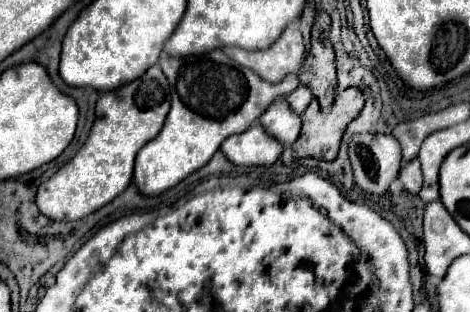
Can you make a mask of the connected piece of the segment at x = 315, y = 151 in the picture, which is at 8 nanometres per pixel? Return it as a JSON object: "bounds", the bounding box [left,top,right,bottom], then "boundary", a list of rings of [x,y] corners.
{"bounds":[281,88,363,164],"boundary":[[[347,88],[345,92],[341,92],[339,96],[335,96],[335,102],[331,106],[331,110],[323,112],[317,104],[317,100],[313,98],[313,102],[307,106],[307,110],[303,112],[303,126],[301,126],[301,134],[299,138],[287,146],[281,154],[281,160],[283,164],[291,164],[293,160],[299,160],[299,158],[317,158],[321,160],[325,156],[325,160],[335,160],[337,152],[339,152],[339,144],[341,144],[341,138],[345,134],[345,128],[351,120],[355,120],[359,116],[359,112],[363,110],[363,94],[359,92],[359,88]]]}

